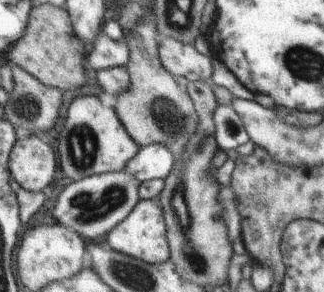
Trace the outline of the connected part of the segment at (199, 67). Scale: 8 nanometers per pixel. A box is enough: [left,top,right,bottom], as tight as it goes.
[158,37,213,82]

